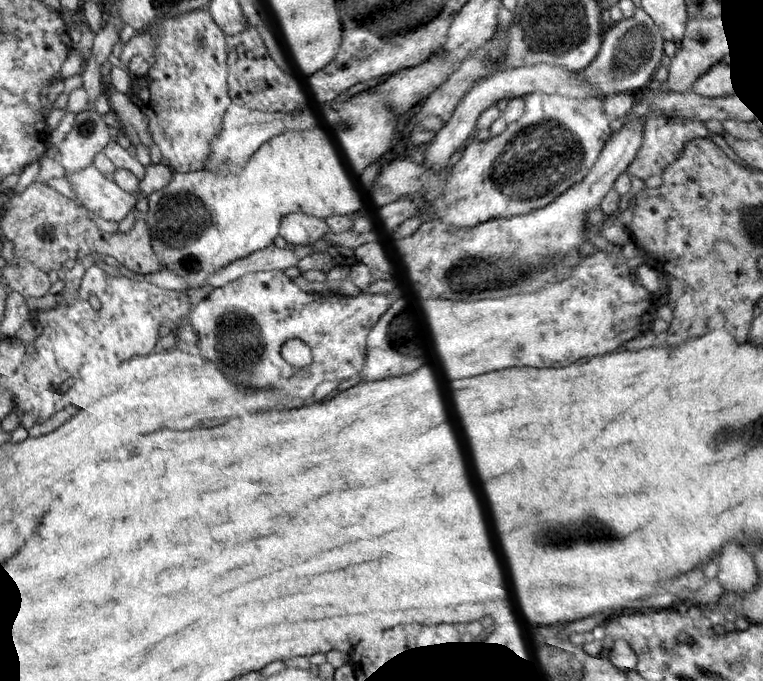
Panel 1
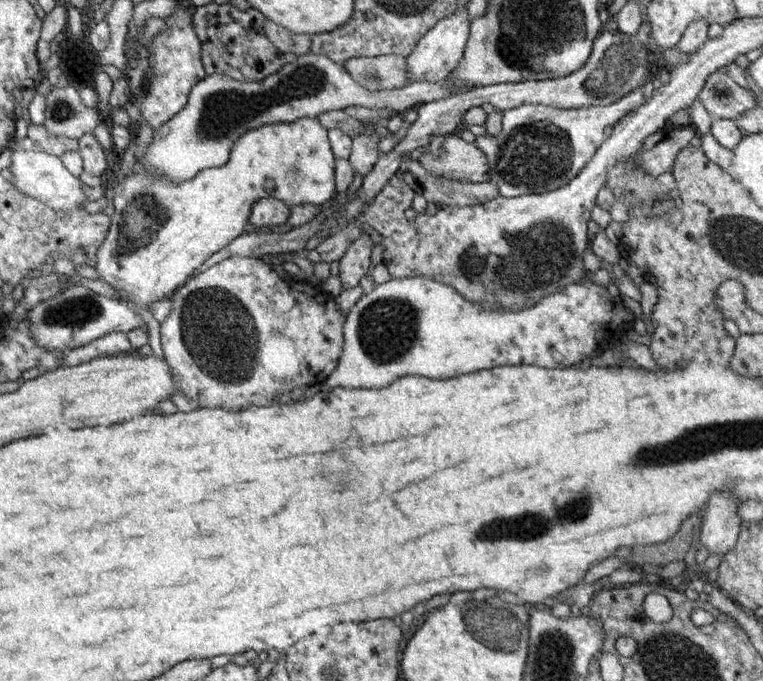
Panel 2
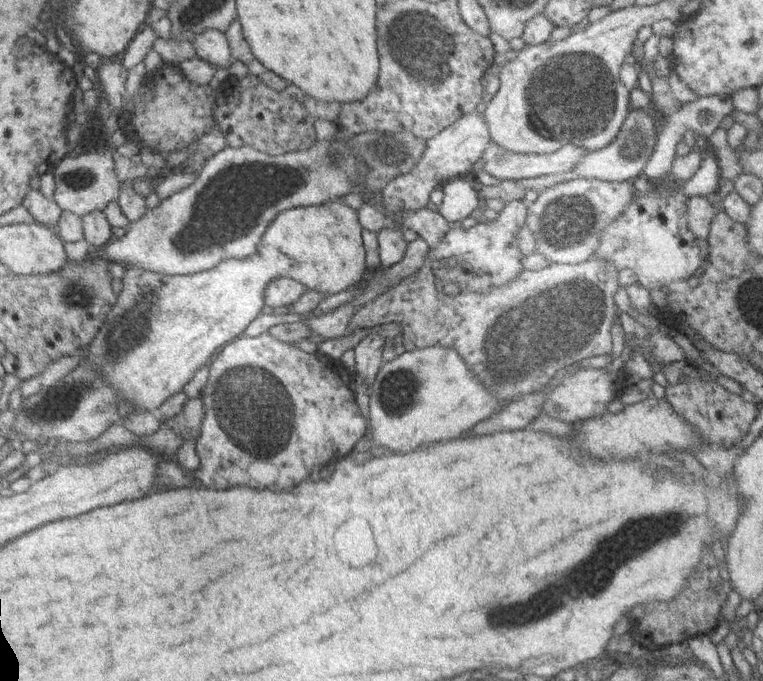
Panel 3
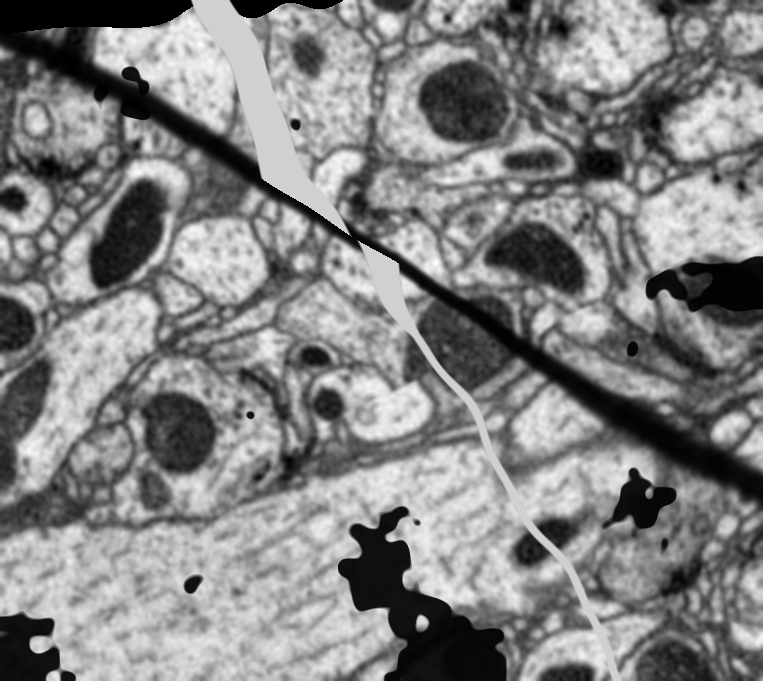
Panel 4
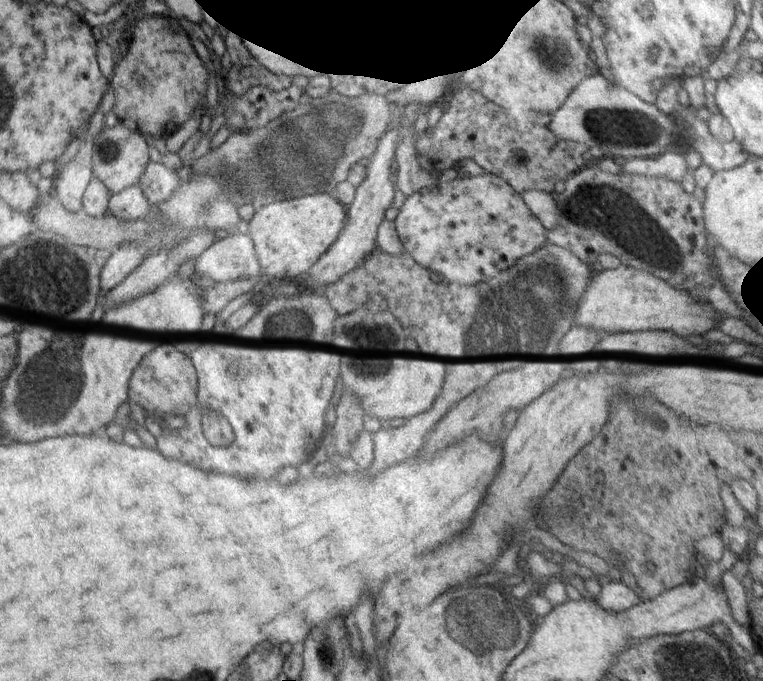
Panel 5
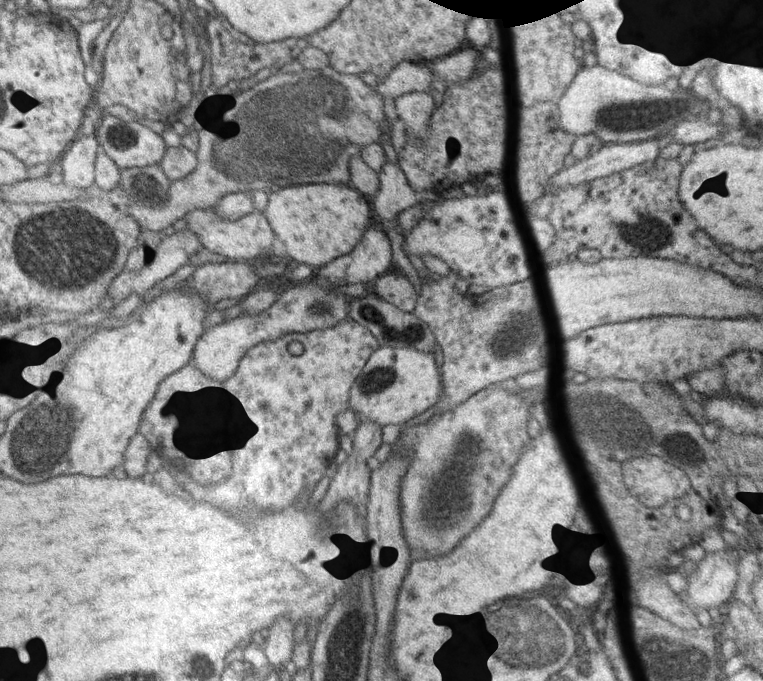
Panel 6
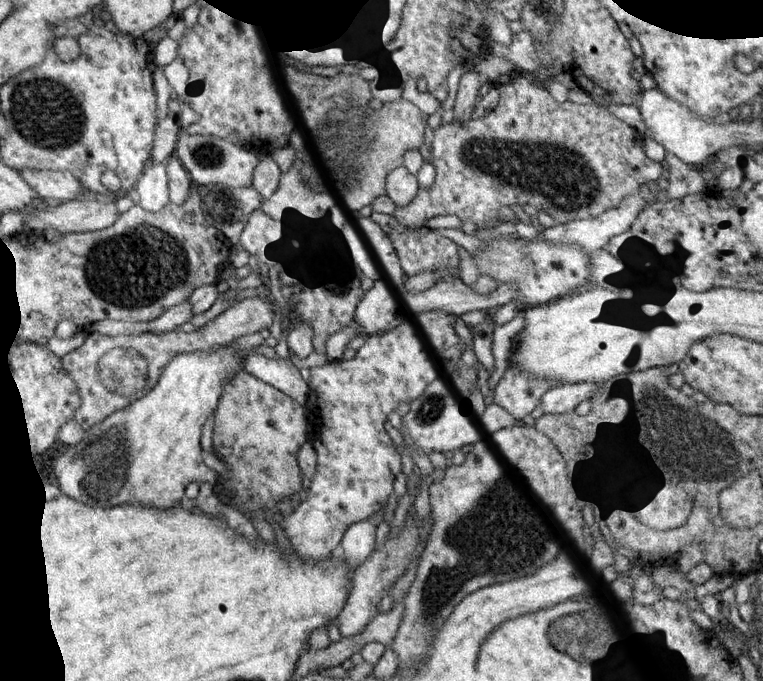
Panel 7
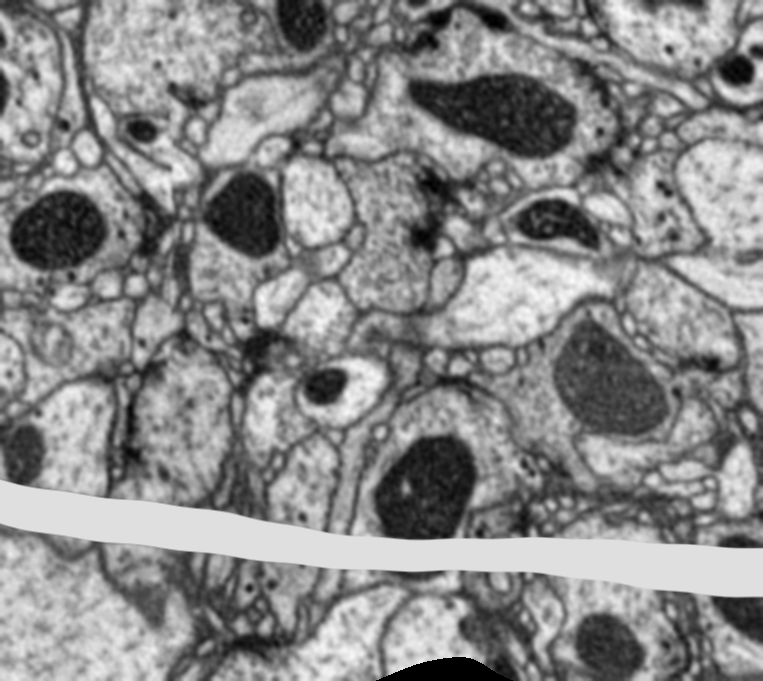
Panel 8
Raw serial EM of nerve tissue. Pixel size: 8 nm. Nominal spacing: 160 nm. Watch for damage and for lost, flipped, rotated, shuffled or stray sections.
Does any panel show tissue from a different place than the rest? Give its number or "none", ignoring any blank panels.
none

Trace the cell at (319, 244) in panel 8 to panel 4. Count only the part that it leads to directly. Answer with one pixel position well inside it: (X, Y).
(222, 257)

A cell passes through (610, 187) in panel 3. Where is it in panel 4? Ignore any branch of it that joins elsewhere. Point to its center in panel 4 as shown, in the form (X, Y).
(468, 227)

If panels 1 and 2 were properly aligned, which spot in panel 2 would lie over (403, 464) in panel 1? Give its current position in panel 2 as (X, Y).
(372, 474)

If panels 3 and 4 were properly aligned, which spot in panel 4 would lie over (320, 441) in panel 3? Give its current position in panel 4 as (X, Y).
(248, 456)

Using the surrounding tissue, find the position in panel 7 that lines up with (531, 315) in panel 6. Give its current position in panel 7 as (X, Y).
(568, 345)

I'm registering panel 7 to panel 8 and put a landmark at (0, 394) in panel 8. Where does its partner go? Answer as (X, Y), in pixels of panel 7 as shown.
(71, 420)

